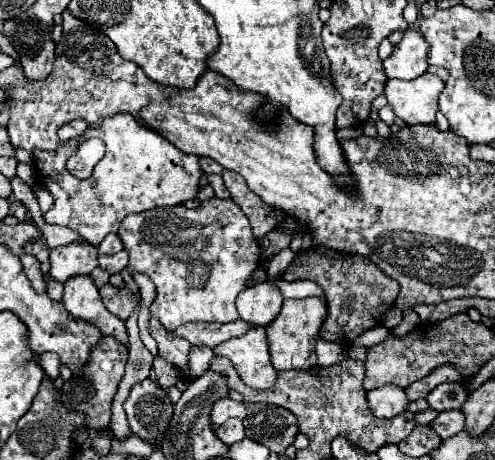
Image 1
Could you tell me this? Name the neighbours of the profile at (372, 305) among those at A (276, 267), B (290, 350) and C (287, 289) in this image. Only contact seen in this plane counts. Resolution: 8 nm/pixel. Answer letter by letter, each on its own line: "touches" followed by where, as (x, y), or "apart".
A: touches (288, 265)
B: touches (326, 315)
C: touches (305, 279)

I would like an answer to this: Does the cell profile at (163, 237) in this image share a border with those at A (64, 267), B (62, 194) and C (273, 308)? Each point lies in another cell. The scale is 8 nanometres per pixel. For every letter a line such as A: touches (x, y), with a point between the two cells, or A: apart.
A: apart
B: touches (147, 210)
C: touches (235, 302)

